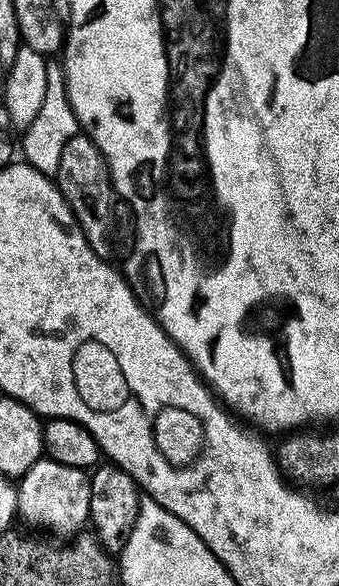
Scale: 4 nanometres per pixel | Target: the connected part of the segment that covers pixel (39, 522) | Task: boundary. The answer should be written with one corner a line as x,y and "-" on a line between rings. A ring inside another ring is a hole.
41,459
26,470
16,485
19,516
40,529
53,529
56,535
72,535
89,524
92,483
89,474
78,467
66,467
51,459

